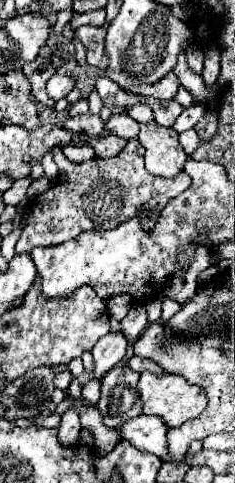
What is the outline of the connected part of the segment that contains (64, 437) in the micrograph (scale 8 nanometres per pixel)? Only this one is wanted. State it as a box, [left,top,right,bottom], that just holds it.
[59,410,81,446]

